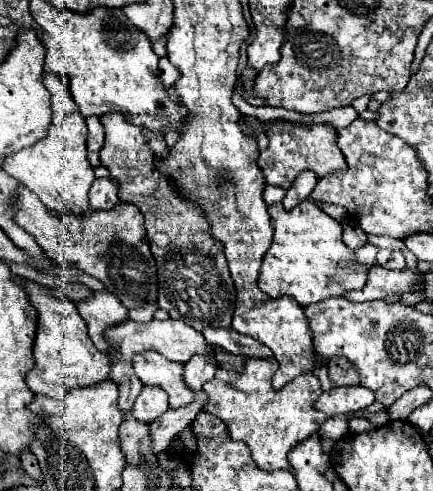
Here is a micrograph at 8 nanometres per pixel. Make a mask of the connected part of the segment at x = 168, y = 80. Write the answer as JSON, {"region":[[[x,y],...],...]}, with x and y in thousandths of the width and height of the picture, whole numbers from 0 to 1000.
{"region":[[[370,118],[365,138],[370,138],[370,155],[365,159],[370,159],[374,175],[379,179],[397,179],[402,167],[416,159],[416,147],[406,147],[406,138],[397,138],[397,130],[383,118]]]}

